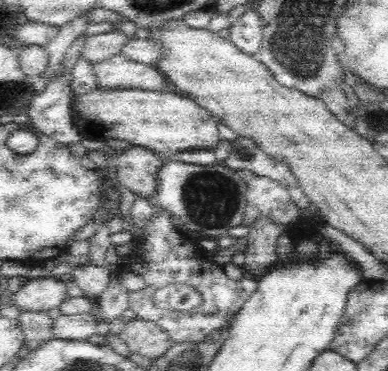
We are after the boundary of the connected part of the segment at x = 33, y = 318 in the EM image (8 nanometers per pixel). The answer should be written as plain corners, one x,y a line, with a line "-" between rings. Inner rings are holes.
23,312
18,316
20,328
24,333
24,345
29,350
39,347
42,343
54,338
52,325
54,320
47,312

